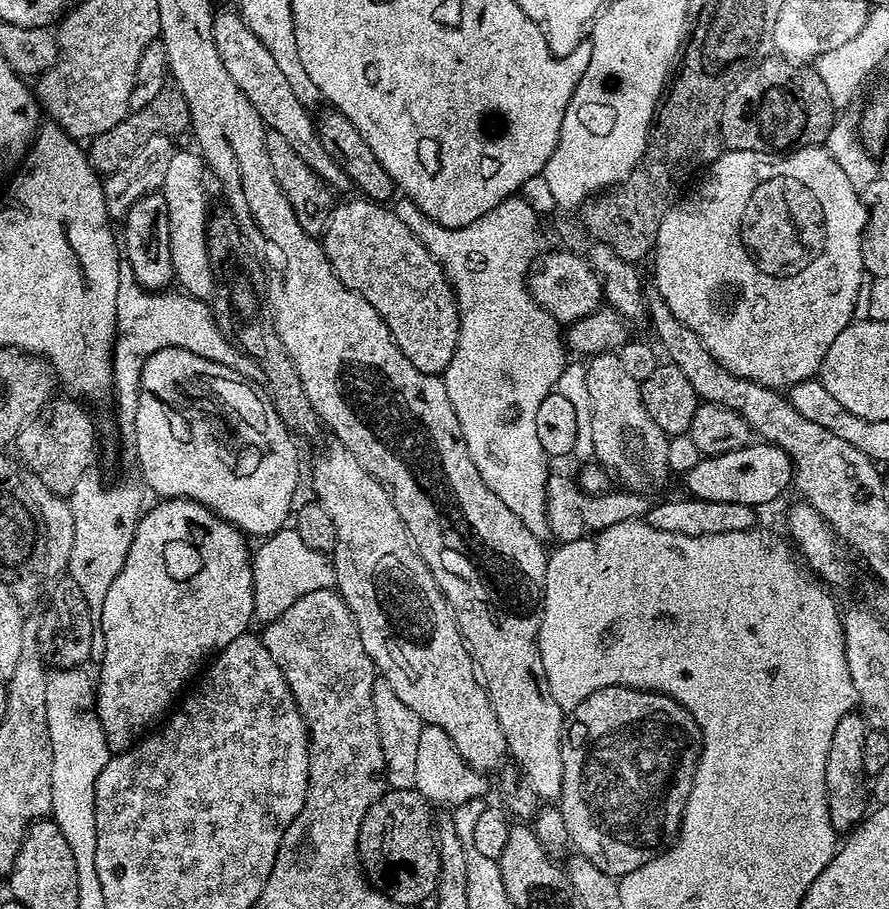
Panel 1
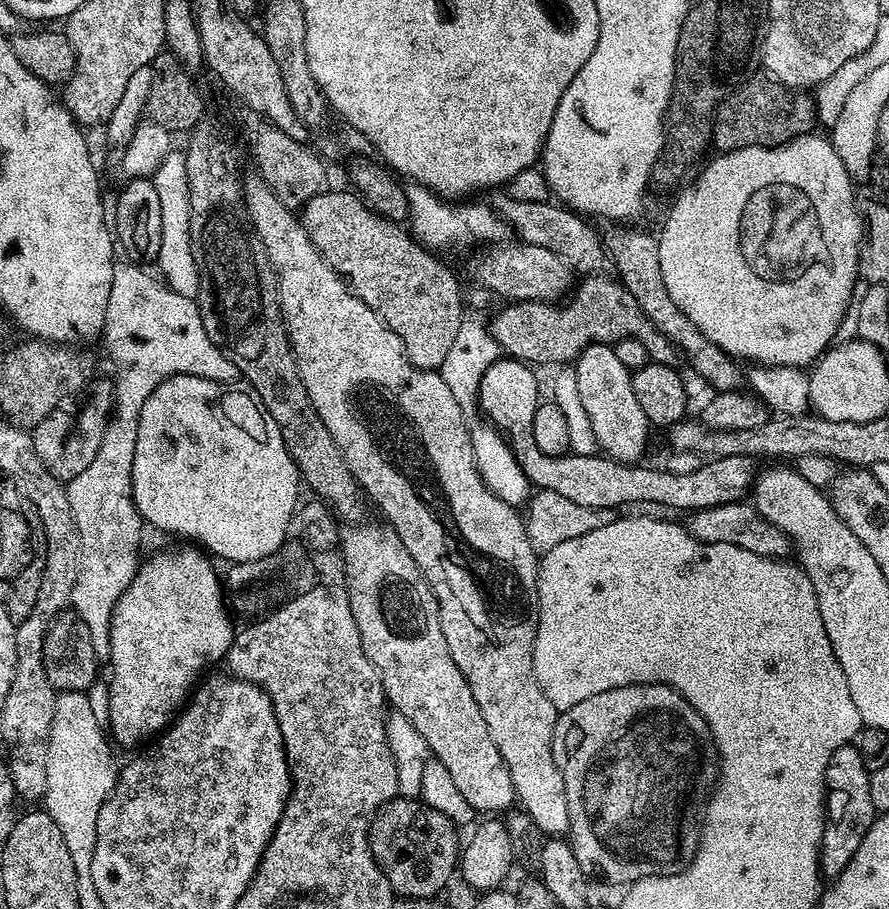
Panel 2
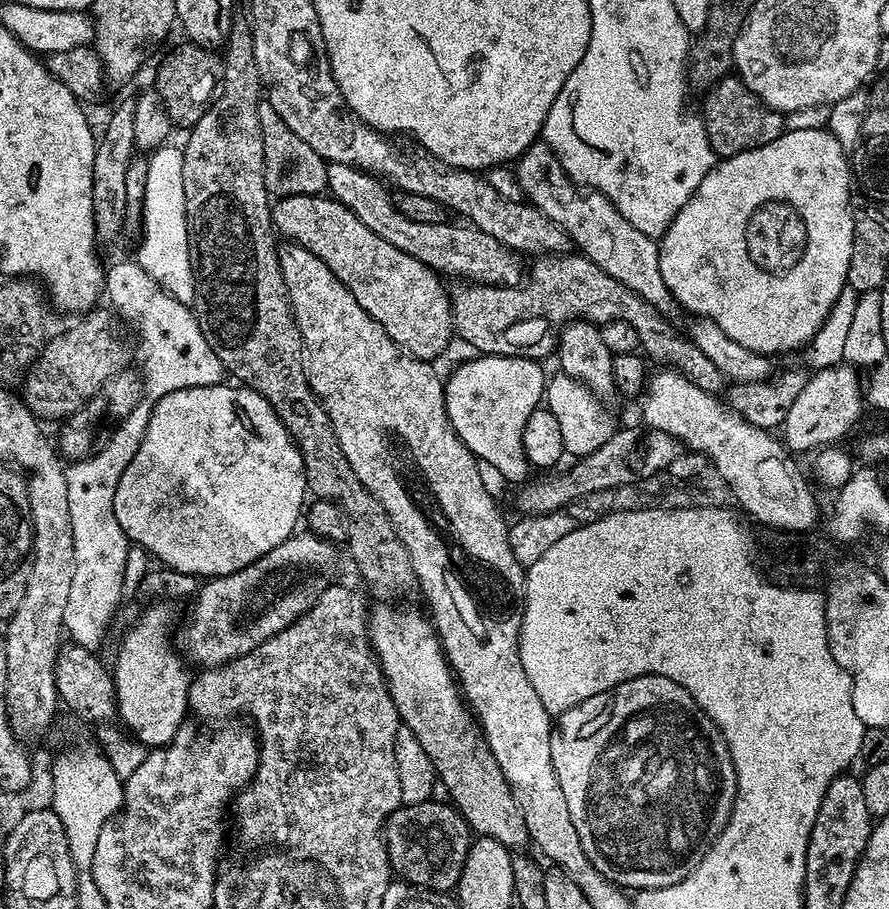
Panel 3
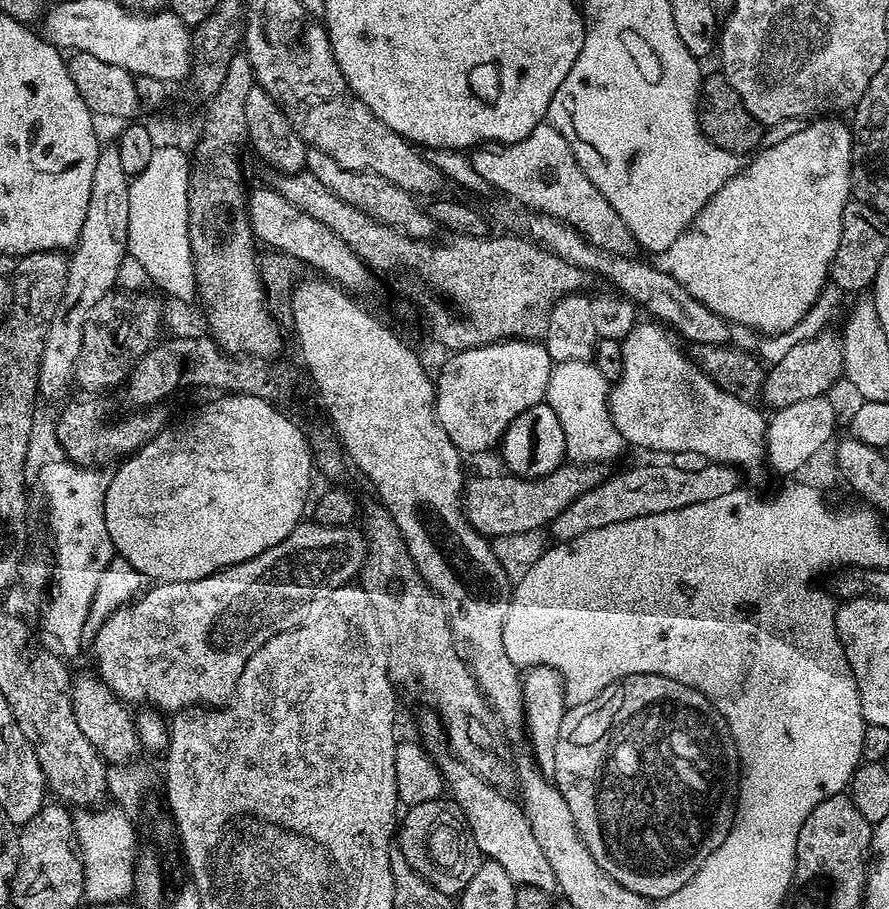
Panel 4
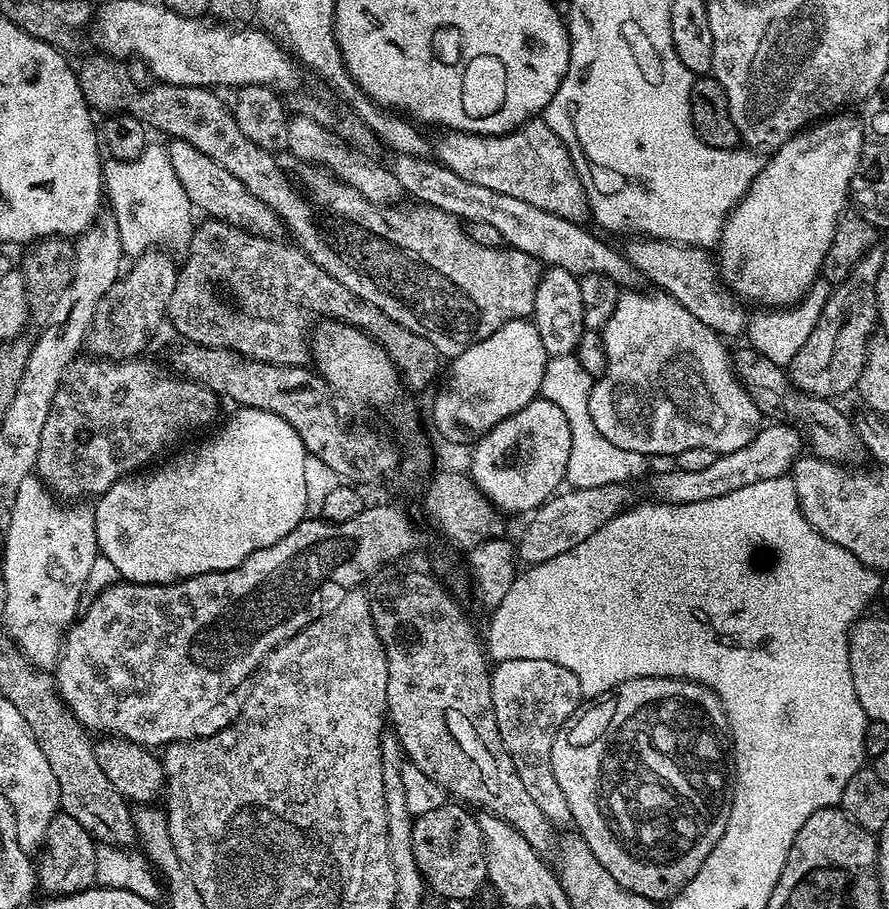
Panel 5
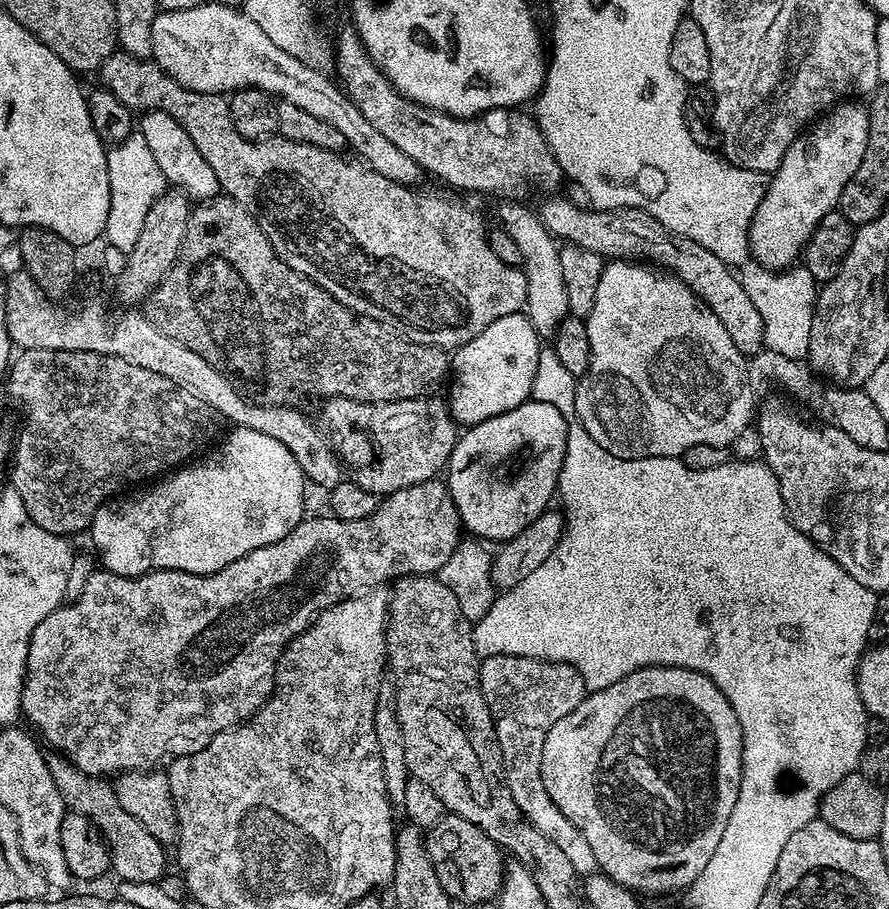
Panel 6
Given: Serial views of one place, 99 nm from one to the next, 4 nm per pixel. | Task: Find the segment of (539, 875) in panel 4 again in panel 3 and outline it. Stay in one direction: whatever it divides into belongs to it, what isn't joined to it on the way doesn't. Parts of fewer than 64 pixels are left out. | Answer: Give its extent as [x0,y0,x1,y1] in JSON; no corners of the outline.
[368,602,529,849]

